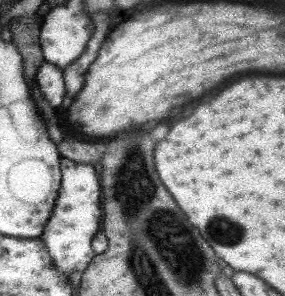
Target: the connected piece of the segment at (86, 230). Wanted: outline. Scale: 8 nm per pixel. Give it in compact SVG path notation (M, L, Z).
M63 159L61 170L59 198L51 218L48 218L41 240L54 262L54 268L60 270L62 276L70 276L72 272L84 272L95 258L92 244L95 236L102 230L103 187L96 176L95 166Z

